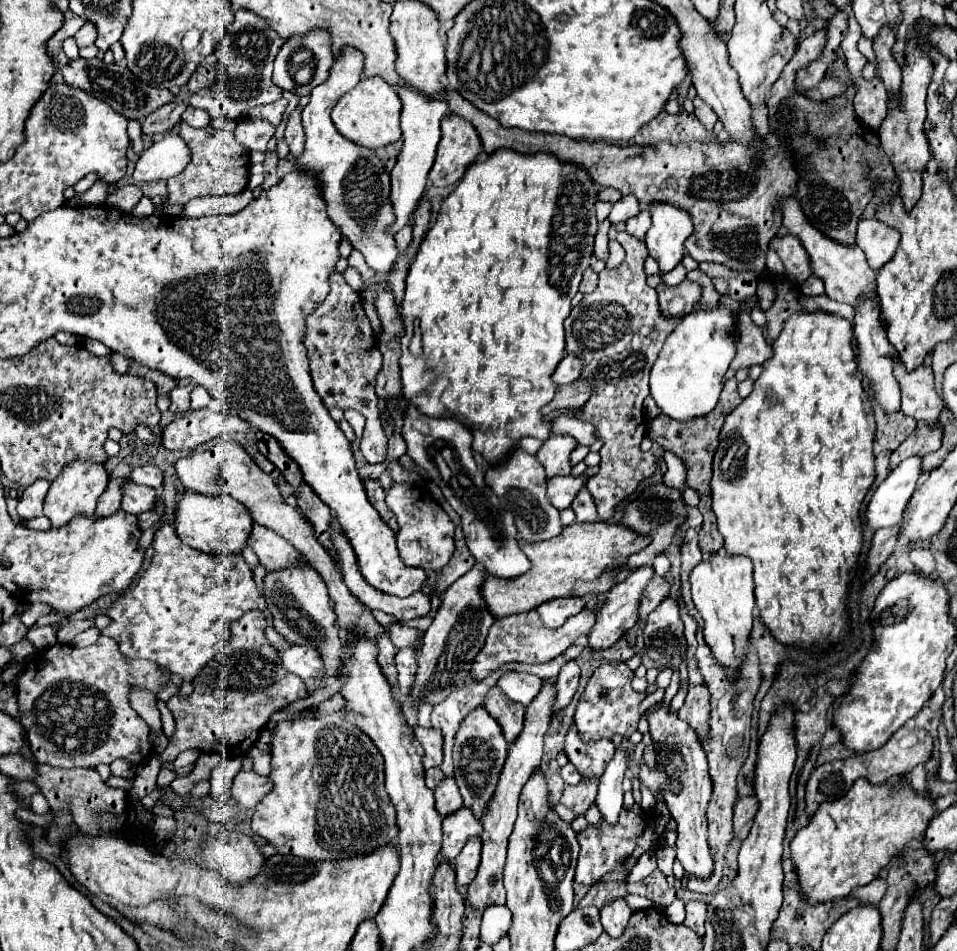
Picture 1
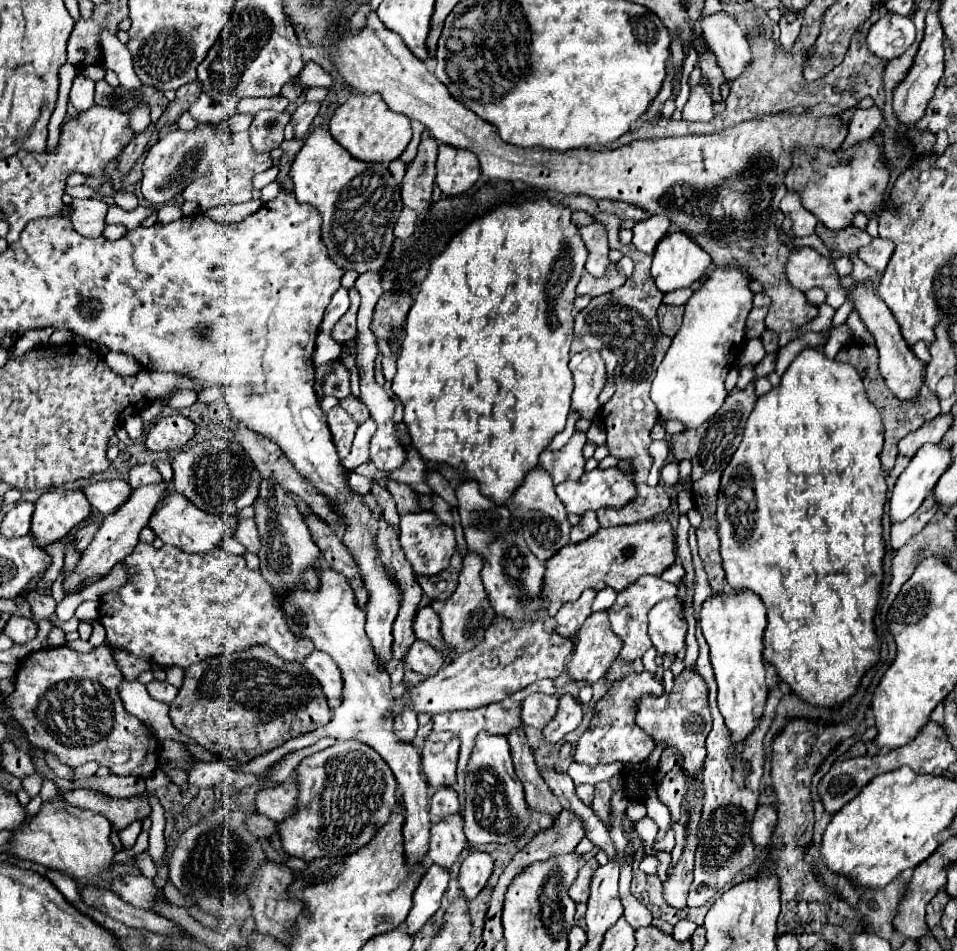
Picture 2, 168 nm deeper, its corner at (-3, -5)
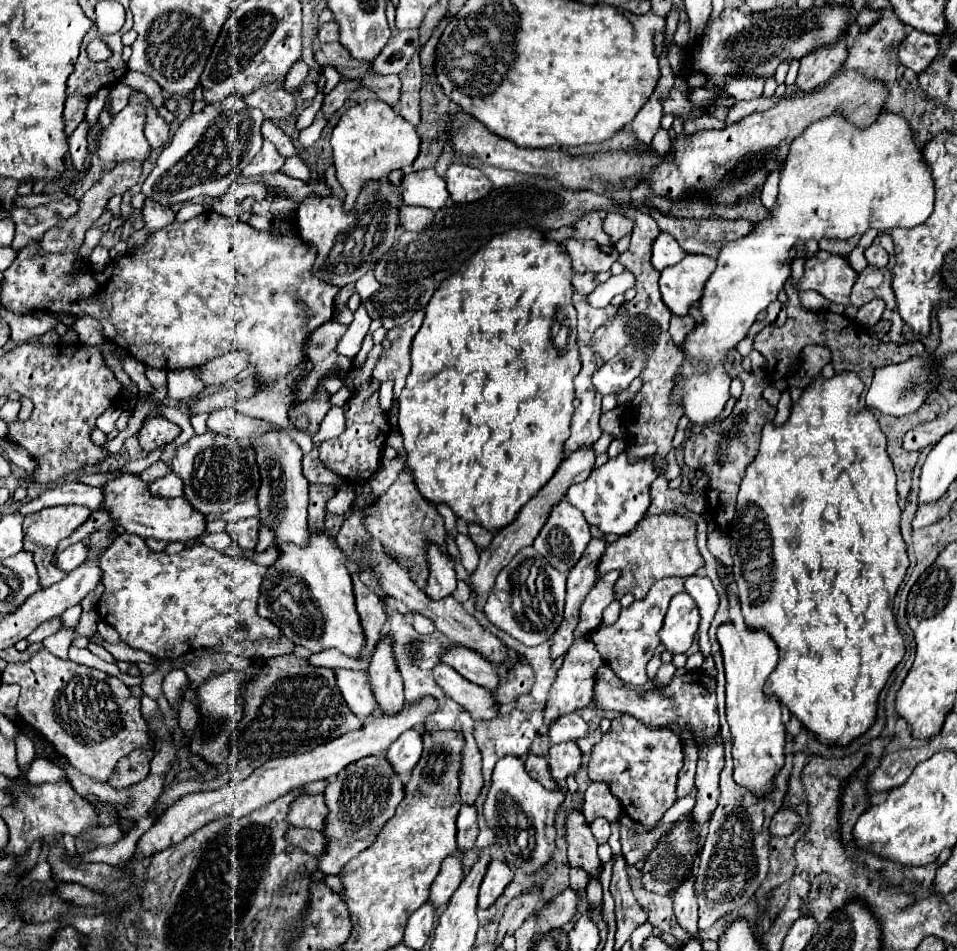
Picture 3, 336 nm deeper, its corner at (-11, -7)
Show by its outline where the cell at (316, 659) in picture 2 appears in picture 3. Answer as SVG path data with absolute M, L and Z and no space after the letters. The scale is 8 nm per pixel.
M336 670L338 688L350 706L350 710L358 716L370 716L376 712L378 704L374 700L368 674L362 670Z

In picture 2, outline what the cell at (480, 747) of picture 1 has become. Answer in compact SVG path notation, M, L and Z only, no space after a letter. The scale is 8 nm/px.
M478 734L476 748L468 758L464 780L464 834L472 846L496 842L504 844L518 838L528 826L528 806L524 800L522 784L514 772L510 746L498 734Z

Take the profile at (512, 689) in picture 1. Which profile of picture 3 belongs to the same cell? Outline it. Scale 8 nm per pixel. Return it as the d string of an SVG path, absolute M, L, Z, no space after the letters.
M576 712L558 718L554 722L554 726L550 726L550 730L548 730L550 744L560 744L560 742L568 742L568 740L576 742L586 736L588 736L588 722L584 722L584 718Z

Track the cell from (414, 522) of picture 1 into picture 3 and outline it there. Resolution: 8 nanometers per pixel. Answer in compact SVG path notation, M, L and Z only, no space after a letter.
M434 544L426 548L426 556L428 556L430 578L428 578L428 586L424 588L424 592L432 600L442 600L446 596L452 596L452 592L456 588L454 558L444 556L440 552L440 548L436 548Z

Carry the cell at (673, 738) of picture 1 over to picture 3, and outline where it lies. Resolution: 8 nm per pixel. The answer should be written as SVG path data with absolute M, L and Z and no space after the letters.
M604 664L598 668L598 674L596 674L594 704L600 710L614 710L620 714L628 712L648 726L668 726L670 722L674 722L680 728L690 724L692 728L710 728L710 734L716 734L720 724L718 724L718 708L716 708L714 688L716 688L714 678L706 676L700 670L694 670L694 672L686 672L684 676L676 676L664 692L654 690L652 694L638 694L634 690L628 690L614 676L614 672Z

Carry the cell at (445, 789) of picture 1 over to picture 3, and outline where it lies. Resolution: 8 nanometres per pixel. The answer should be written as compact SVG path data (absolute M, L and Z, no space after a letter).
M456 852L456 856L450 856L444 860L442 870L430 888L430 900L428 902L434 908L448 904L452 894L458 890L460 882L462 882L462 852Z

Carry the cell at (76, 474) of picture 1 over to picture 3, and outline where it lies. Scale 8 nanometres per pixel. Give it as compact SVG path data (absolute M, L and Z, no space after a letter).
M54 506L54 508L44 508L42 512L36 512L32 516L26 516L26 520L22 524L22 528L24 528L24 550L30 550L34 554L34 562L38 566L42 588L48 588L50 584L54 584L66 576L62 570L52 566L52 556L56 552L58 542L68 538L80 524L84 524L88 520L88 516L90 516L90 510L84 506Z

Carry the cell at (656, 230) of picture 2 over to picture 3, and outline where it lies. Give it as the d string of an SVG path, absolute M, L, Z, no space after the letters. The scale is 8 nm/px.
M662 232L654 246L652 246L652 264L658 272L662 272L668 266L678 264L682 258L686 256L686 252L680 248L680 244L666 232Z

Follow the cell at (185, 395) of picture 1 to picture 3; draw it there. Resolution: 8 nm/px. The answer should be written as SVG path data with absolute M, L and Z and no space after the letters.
M200 366L168 372L168 396L174 400L196 398L204 388L204 382L200 380L198 370L200 370Z

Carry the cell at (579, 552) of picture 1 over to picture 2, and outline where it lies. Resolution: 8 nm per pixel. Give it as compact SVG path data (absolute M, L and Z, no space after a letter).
M666 520L600 528L592 538L586 538L580 544L564 546L564 550L558 550L546 562L544 594L540 594L540 598L544 598L548 606L552 606L556 602L572 602L580 598L580 594L588 588L600 590L604 586L610 586L620 592L644 574L662 574L674 562L674 550L674 534Z

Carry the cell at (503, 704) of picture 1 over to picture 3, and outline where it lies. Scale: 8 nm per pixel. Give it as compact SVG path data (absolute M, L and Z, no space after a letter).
M570 812L566 820L566 840L568 840L568 862L574 868L582 868L588 880L594 876L600 880L602 862L598 860L598 844L580 812Z

